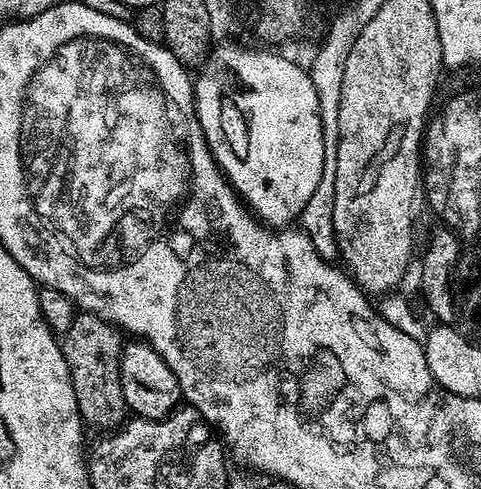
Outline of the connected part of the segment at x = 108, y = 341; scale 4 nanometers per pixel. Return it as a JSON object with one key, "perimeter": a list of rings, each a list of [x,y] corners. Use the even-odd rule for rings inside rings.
{"perimeter":[[[76,312],[69,331],[61,335],[65,363],[73,383],[73,395],[77,395],[79,416],[84,426],[114,431],[128,420],[129,410],[121,391],[119,359],[123,356],[124,338],[111,322],[95,313]]]}

